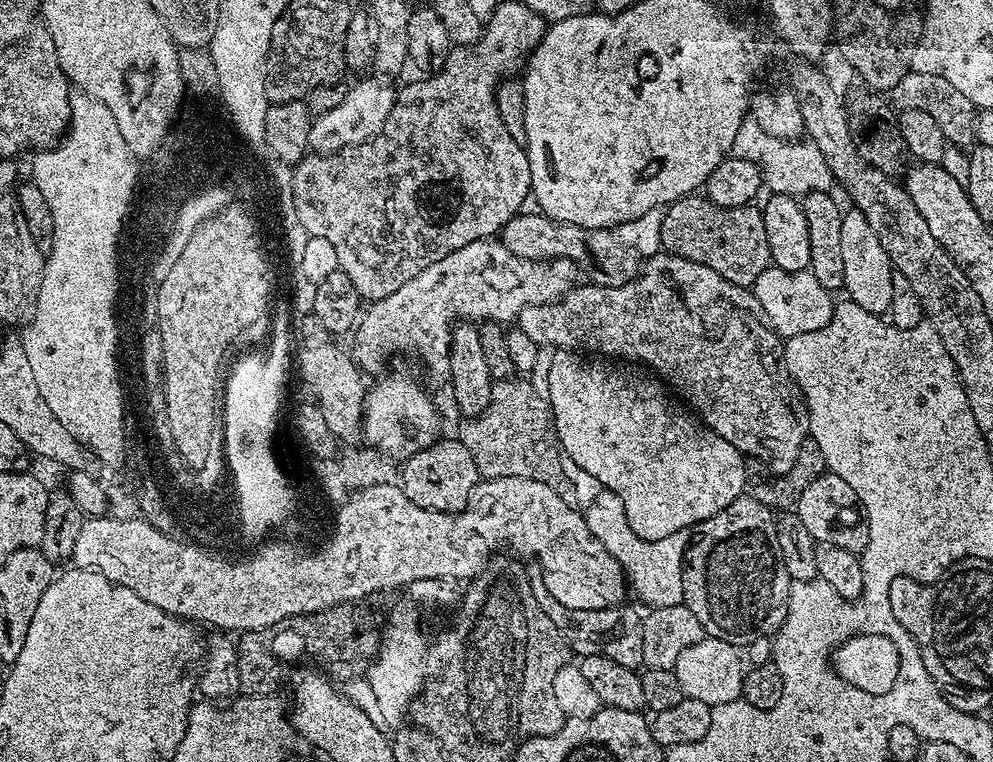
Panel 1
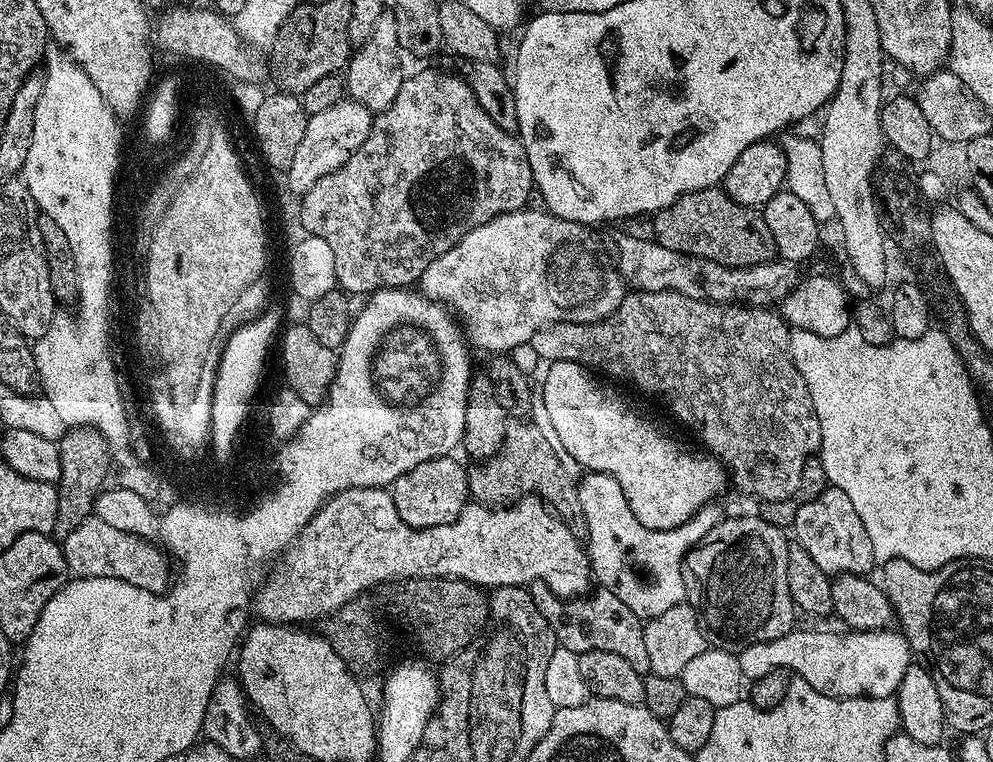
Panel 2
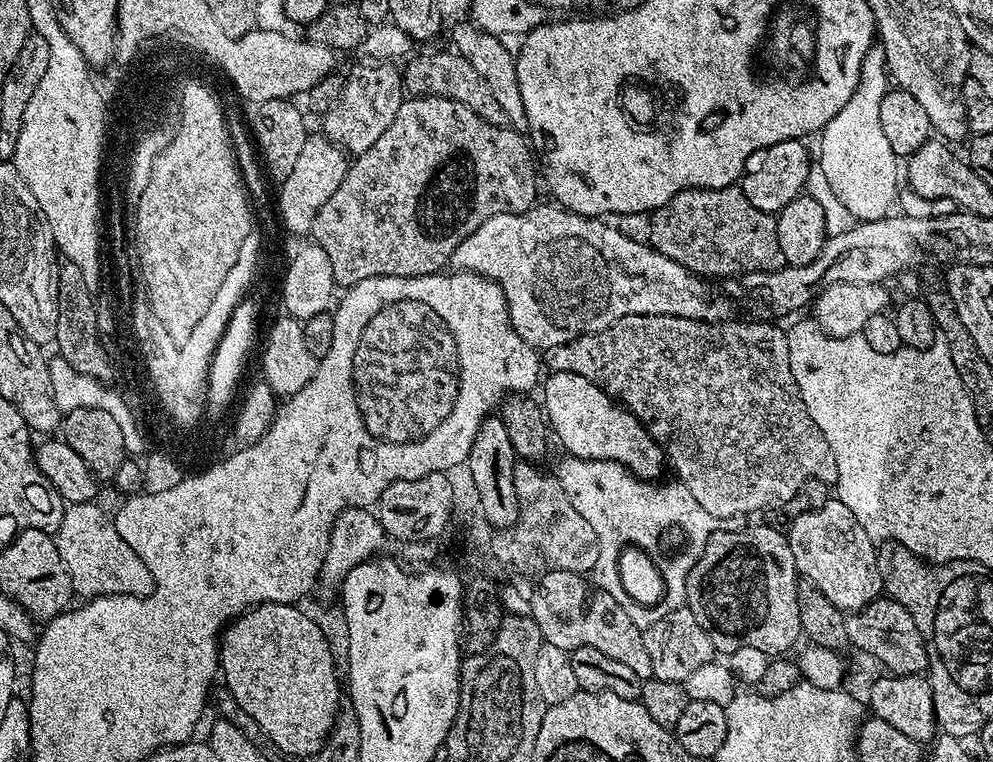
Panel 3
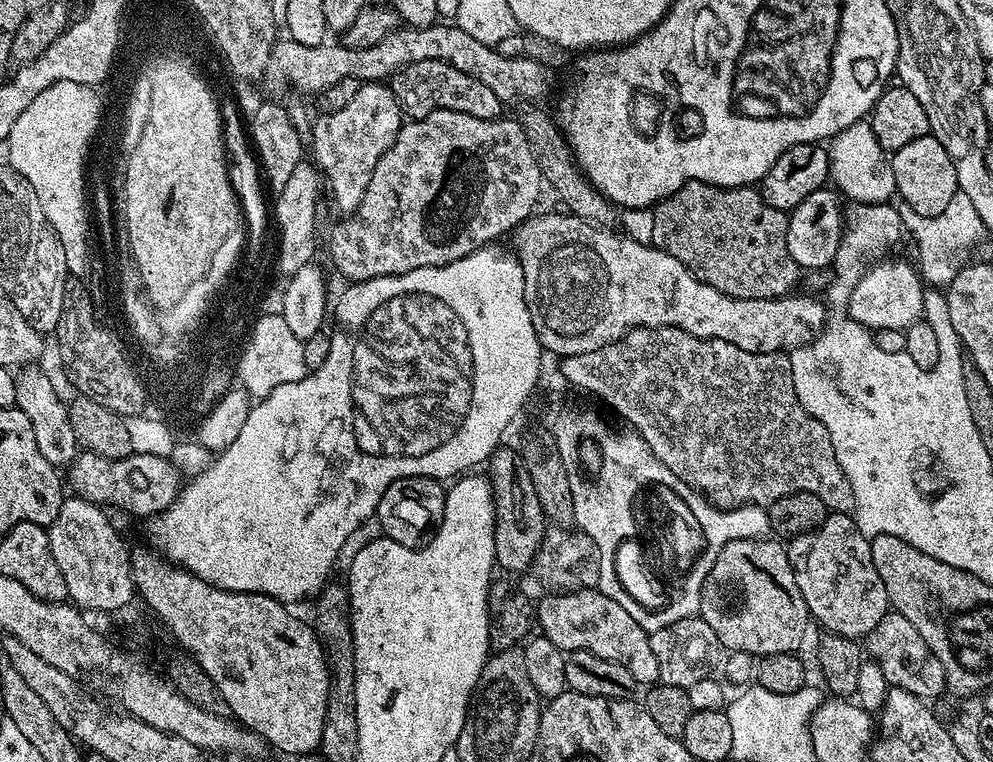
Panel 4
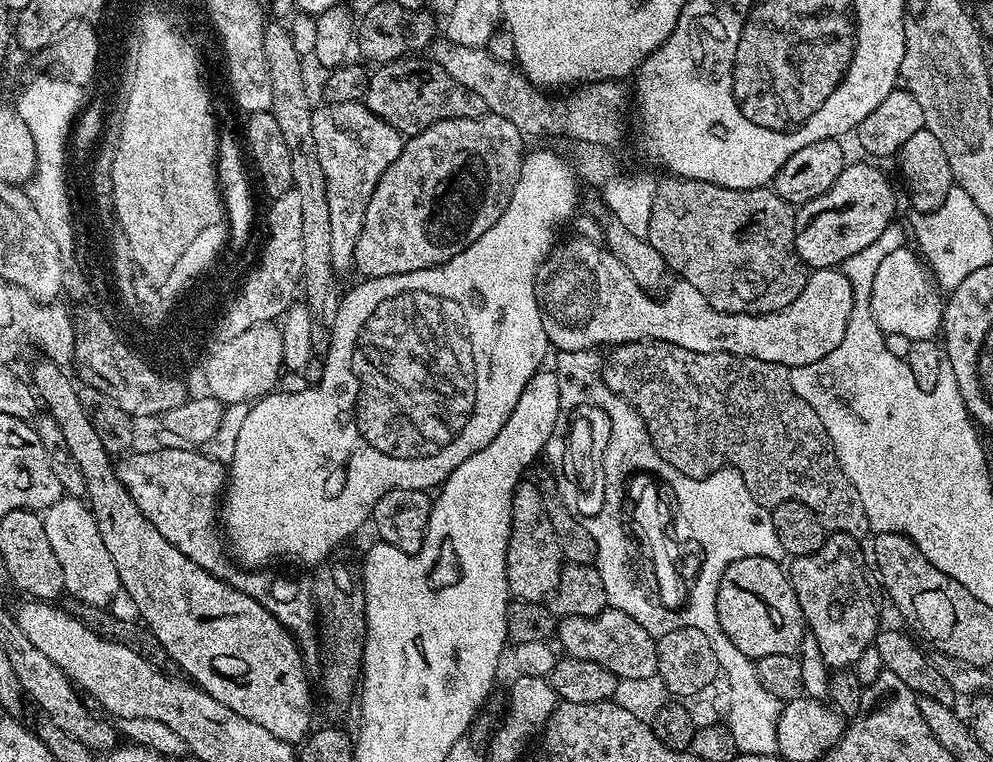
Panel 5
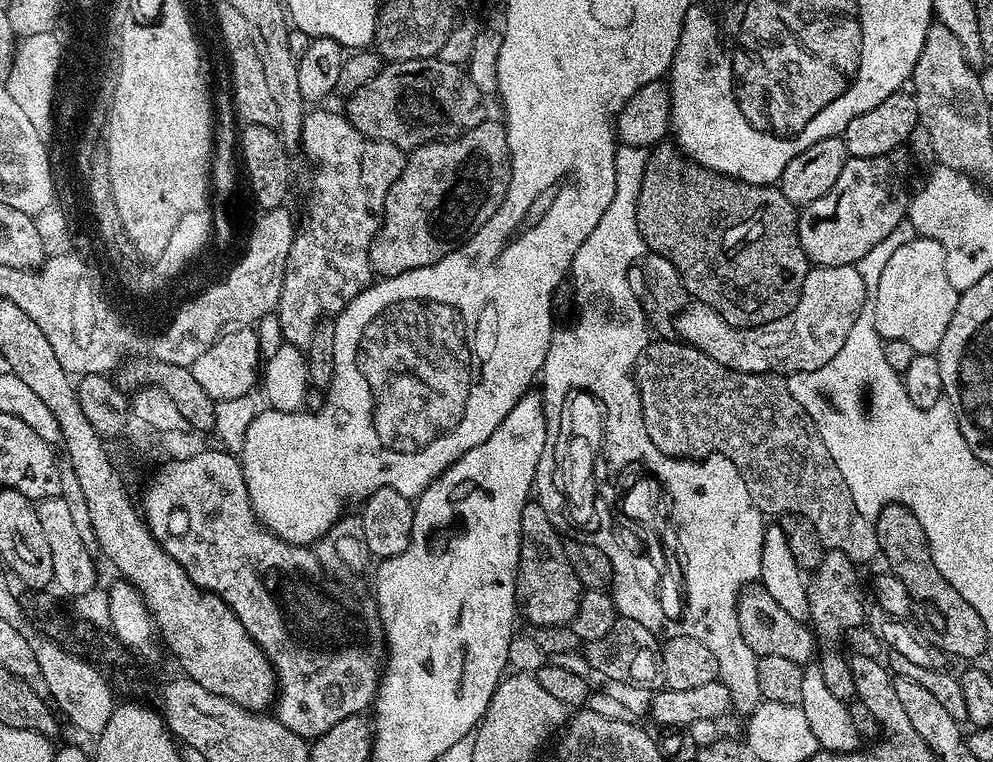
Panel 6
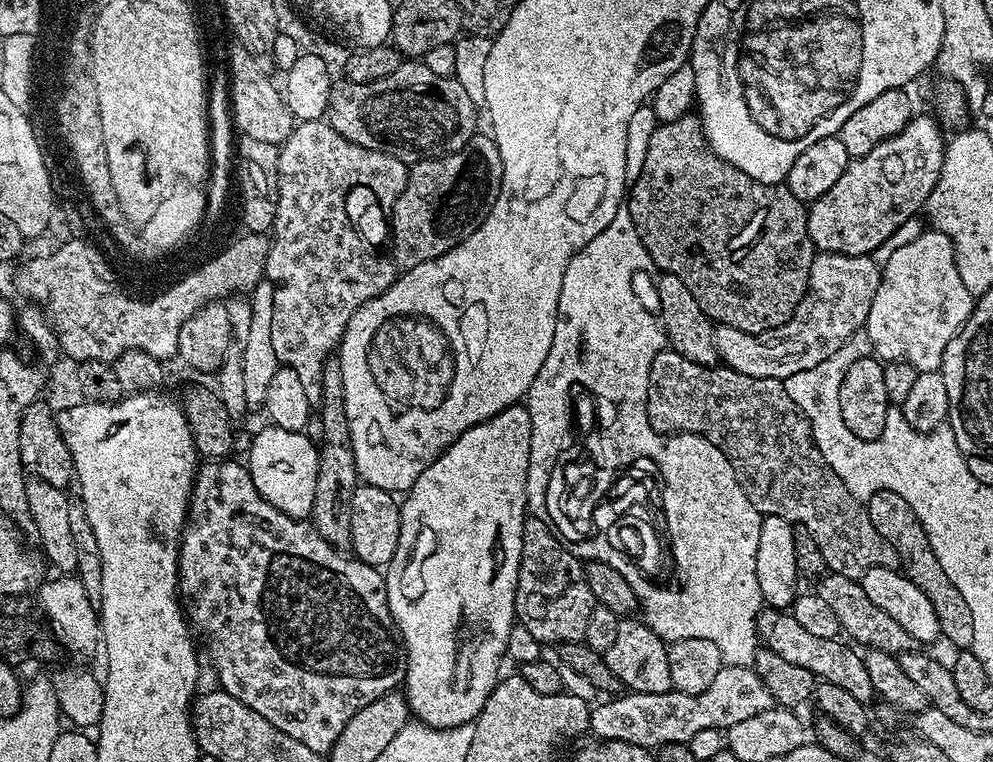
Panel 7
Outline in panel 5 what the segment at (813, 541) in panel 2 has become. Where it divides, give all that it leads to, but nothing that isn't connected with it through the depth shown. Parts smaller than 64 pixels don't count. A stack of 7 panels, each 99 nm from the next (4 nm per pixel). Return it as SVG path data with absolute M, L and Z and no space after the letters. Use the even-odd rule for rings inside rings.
M832 534L825 539L821 548L814 554L795 557L791 561L790 579L792 589L798 598L798 606L804 615L807 631L813 632L818 638L819 649L829 669L848 670L856 664L862 652L874 644L876 633L881 631L880 604L876 601L876 588L870 568L864 565L866 552L860 549L861 541L855 536Z

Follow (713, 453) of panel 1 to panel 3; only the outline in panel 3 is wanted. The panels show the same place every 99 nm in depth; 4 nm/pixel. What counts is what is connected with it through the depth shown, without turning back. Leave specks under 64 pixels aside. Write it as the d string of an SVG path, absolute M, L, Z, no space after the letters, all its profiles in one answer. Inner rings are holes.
M553 372L543 381L543 388L544 414L548 417L555 439L557 436L565 448L565 453L587 460L613 460L641 480L655 481L656 475L666 468L664 452L644 429L639 418L594 386L590 378L582 378L582 374Z

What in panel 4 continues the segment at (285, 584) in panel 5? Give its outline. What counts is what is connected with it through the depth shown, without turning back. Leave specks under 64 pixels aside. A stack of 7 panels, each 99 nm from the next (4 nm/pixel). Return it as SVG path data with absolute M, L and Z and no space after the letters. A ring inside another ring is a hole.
M81 451L68 465L66 480L70 488L72 483L72 488L76 491L73 493L81 500L107 506L109 509L121 508L124 512L133 512L136 516L144 516L143 518L165 512L182 491L181 469L169 457L137 452L126 458L111 460L99 456L97 452Z

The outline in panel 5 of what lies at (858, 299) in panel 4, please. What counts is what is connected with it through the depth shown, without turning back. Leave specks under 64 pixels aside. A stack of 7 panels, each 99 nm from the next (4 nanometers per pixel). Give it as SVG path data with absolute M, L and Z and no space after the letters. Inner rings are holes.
M903 246L887 254L874 277L872 316L889 337L901 336L904 342L930 340L941 331L944 322L944 304L939 294L923 259L911 247Z

